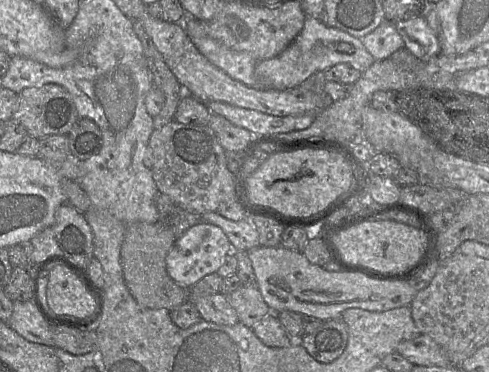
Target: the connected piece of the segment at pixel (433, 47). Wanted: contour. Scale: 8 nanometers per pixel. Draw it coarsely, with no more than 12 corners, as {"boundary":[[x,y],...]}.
{"boundary":[[425,17],[395,23],[404,48],[420,60],[440,53]]}

